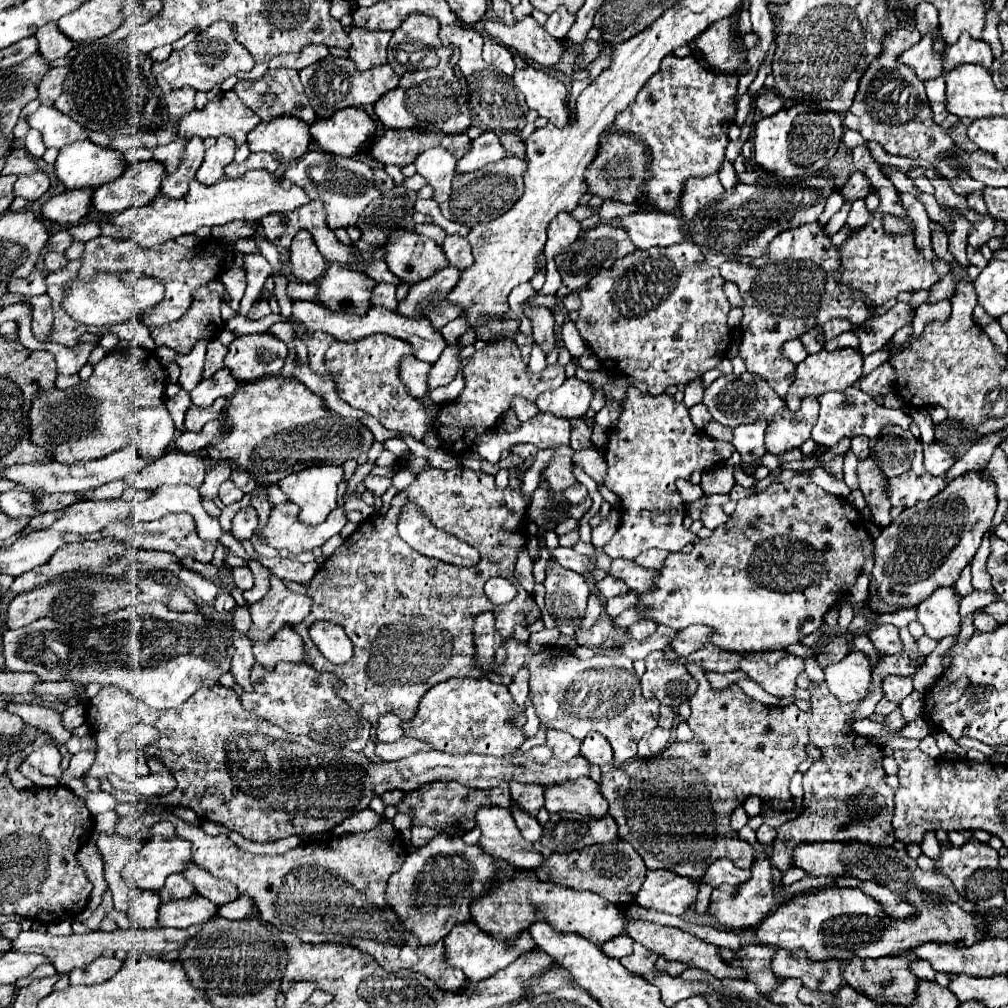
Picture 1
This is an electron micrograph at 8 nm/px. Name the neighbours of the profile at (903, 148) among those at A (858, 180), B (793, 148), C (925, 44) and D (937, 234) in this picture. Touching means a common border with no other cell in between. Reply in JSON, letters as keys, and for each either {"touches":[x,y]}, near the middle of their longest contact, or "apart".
{"A":"apart","B":{"touches":[842,122]},"C":{"touches":[907,64]},"D":"apart"}

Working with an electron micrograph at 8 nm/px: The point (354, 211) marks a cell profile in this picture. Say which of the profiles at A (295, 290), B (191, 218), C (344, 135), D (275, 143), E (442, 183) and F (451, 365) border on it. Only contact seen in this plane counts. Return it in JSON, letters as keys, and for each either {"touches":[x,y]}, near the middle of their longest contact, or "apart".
{"A":"apart","B":{"touches":[296,184]},"C":{"touches":[332,153]},"D":{"touches":[301,156]},"E":"apart","F":"apart"}

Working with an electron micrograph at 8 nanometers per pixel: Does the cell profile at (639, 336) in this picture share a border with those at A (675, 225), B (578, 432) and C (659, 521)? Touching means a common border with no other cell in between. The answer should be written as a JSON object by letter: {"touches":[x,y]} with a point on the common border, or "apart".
{"A":{"touches":[662,246]},"B":"apart","C":{"touches":[657,394]}}

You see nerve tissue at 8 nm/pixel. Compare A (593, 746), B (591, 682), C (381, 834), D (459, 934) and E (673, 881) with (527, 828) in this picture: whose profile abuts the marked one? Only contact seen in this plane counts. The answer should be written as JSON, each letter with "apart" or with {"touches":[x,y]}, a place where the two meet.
{"A":"apart","B":"apart","C":"apart","D":"apart","E":"apart"}

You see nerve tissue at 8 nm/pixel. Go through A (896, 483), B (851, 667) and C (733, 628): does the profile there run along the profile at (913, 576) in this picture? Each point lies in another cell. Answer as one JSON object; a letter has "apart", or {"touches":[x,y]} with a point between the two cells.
{"A":{"touches":[928,499]},"B":"apart","C":{"touches":[873,549]}}

